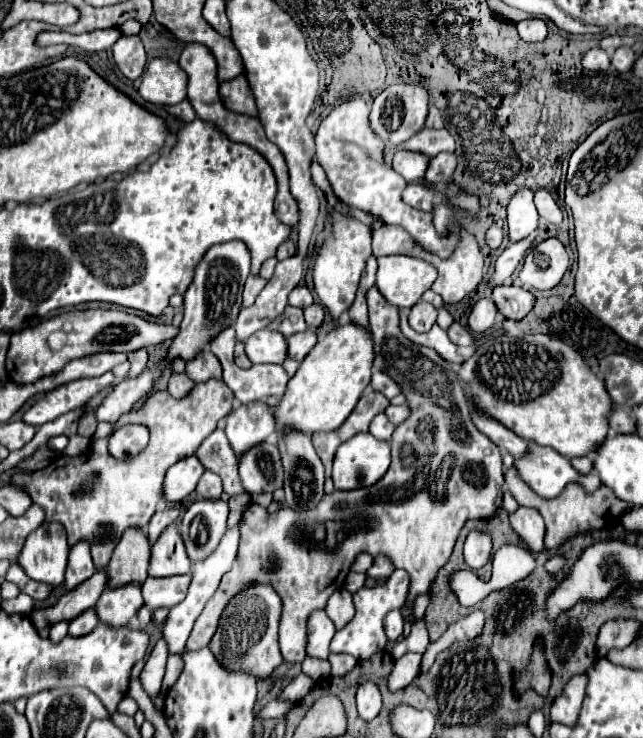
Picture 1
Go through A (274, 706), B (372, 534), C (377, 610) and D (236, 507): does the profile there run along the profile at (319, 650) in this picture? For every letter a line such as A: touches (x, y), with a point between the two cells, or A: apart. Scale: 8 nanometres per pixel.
A: apart
B: touches (306, 629)
C: touches (330, 641)
D: apart

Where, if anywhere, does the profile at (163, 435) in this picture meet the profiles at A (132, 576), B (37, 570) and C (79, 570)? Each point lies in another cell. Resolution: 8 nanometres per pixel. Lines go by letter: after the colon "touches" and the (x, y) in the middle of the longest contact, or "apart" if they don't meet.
A: touches (125, 531)
B: touches (64, 529)
C: touches (88, 545)

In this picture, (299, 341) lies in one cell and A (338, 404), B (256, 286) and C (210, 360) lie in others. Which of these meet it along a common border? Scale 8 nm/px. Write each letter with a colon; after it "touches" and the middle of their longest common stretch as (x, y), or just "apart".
A: touches (310, 350)
B: apart
C: apart

